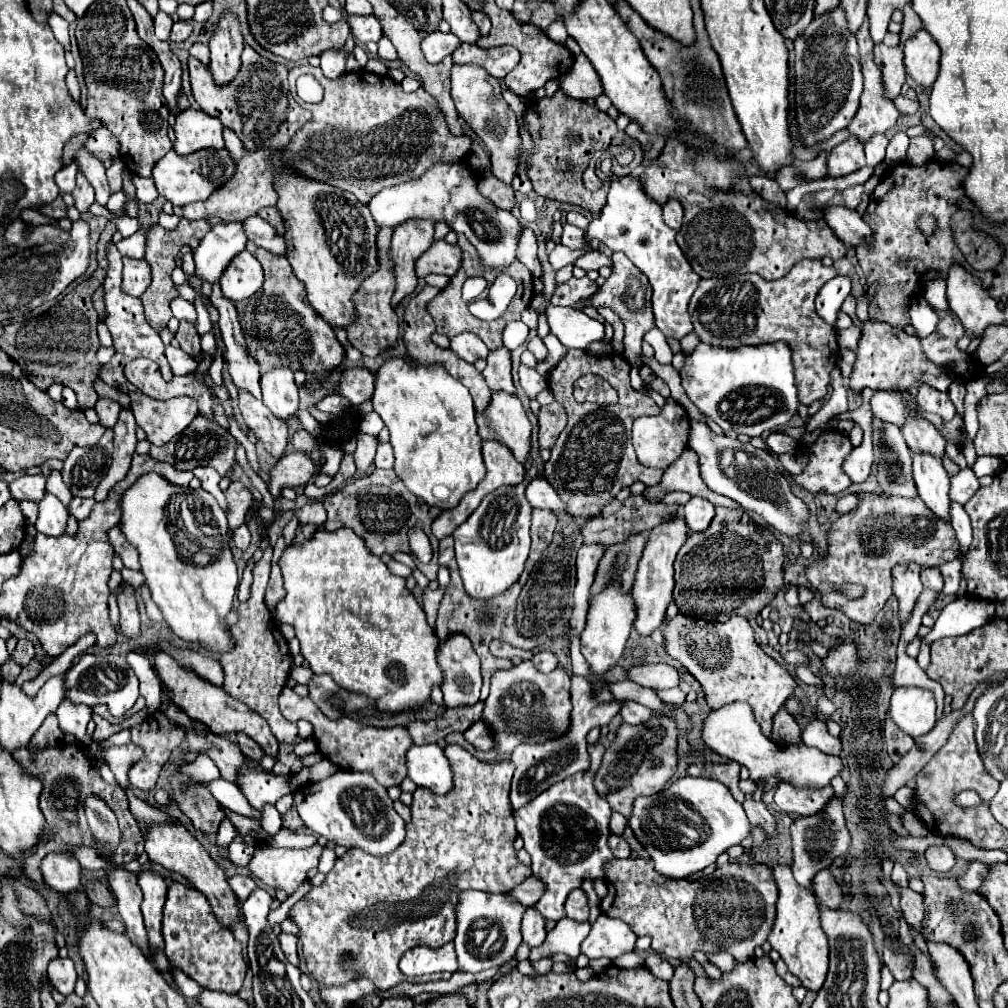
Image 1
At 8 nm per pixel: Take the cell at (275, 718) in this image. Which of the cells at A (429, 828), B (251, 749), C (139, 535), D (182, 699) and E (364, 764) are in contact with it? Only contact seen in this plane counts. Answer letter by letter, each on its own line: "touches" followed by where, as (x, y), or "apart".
A: apart
B: apart
C: touches (233, 643)
D: touches (252, 710)
E: touches (280, 708)

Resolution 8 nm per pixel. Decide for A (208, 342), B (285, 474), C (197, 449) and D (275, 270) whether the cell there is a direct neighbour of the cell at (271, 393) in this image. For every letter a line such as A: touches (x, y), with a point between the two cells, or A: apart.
A: apart
B: apart
C: apart
D: touches (278, 367)

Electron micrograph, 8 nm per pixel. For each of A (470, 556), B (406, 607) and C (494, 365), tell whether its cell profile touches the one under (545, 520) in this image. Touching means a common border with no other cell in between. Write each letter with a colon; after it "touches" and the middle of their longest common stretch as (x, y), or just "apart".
A: touches (530, 542)
B: apart
C: apart

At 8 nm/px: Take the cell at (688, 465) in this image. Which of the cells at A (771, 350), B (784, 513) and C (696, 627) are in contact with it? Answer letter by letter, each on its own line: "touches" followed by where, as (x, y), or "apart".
A: apart
B: touches (705, 482)
C: apart

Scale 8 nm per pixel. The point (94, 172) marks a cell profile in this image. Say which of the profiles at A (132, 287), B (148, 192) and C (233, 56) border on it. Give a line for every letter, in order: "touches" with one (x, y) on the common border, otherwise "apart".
A: apart
B: apart
C: apart

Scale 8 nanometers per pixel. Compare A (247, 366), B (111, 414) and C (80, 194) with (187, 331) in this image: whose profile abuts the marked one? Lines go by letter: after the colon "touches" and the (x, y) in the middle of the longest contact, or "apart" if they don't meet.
A: apart
B: apart
C: apart

